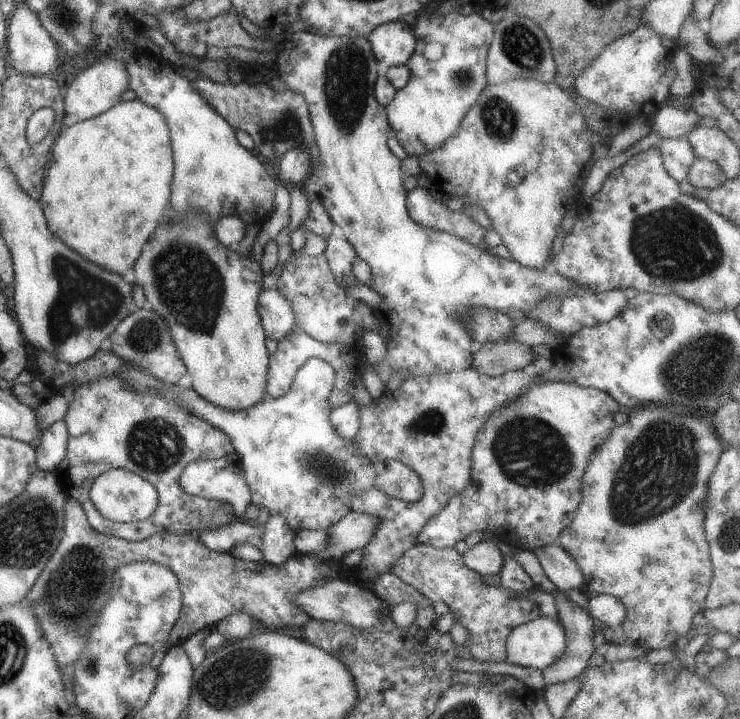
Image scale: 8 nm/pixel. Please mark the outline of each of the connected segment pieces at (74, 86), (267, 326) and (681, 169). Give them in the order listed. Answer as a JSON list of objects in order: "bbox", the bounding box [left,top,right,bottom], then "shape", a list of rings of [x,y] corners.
[{"bbox":[63,58,129,126],"shape":[[[102,58],[98,62],[93,62],[82,72],[74,76],[70,82],[66,96],[63,98],[63,123],[65,126],[98,116],[105,110],[112,108],[120,102],[122,93],[127,89],[129,76],[125,69],[125,62],[112,58]]]},{"bbox":[257,289,295,341],"shape":[[[264,289],[257,300],[257,311],[268,338],[279,341],[295,330],[291,304],[275,289]]]},{"bbox":[656,137,697,183],"shape":[[[685,137],[662,139],[656,145],[663,162],[664,170],[679,183],[684,181],[697,156],[692,152]]]}]

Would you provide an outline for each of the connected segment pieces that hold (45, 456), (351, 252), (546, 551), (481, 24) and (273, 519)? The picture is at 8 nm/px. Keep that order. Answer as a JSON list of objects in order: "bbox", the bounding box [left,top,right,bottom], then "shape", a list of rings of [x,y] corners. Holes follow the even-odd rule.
[{"bbox":[35,416,67,471],"shape":[[[60,416],[56,422],[48,425],[39,436],[39,441],[35,446],[37,469],[54,471],[64,458],[67,442],[67,427]]]},{"bbox":[323,235,358,292],"shape":[[[329,235],[323,255],[328,259],[332,274],[336,277],[337,283],[344,287],[346,292],[349,286],[358,284],[352,268],[358,258],[353,244],[346,238],[337,238]]]},{"bbox":[532,543,584,591],"shape":[[[550,543],[532,551],[548,580],[560,591],[583,590],[584,575],[576,561],[556,543]]]},{"bbox":[385,11,494,158],"shape":[[[450,11],[444,16],[434,14],[418,18],[416,26],[412,27],[416,37],[414,54],[408,59],[406,66],[410,69],[410,80],[394,95],[392,102],[385,106],[390,129],[396,140],[404,147],[410,156],[420,158],[430,151],[443,146],[458,130],[462,119],[478,100],[480,93],[490,83],[487,80],[487,52],[493,39],[494,25],[484,19],[481,14],[469,12]],[[429,42],[440,42],[444,52],[438,60],[426,59],[423,49]]]},{"bbox":[260,515,294,566],"shape":[[[271,515],[265,524],[260,547],[264,562],[278,566],[294,555],[294,535],[283,516]]]}]

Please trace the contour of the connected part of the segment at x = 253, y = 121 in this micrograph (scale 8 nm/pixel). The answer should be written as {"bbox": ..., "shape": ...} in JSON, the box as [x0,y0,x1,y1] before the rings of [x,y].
{"bbox":[191,78,319,173],"shape":[[[198,78],[191,85],[205,98],[222,118],[236,130],[244,130],[252,136],[257,152],[266,158],[282,158],[292,149],[303,149],[310,157],[314,173],[319,166],[319,150],[309,119],[309,110],[301,94],[287,90],[272,90],[267,82],[248,84],[228,82],[220,84],[206,78]]]}

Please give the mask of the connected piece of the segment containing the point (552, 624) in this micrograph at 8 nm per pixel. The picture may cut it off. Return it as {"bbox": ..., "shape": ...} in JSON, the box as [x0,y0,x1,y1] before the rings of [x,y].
{"bbox":[505,615,566,670],"shape":[[[558,615],[558,621],[556,622],[556,620],[552,620],[552,618],[549,617],[545,617],[545,616],[540,616],[537,619],[528,621],[527,623],[521,624],[519,627],[516,627],[510,634],[510,636],[508,636],[507,640],[506,640],[506,644],[505,644],[505,652],[506,652],[506,656],[505,656],[505,660],[506,662],[509,662],[510,664],[519,664],[520,666],[531,666],[532,668],[536,668],[536,670],[538,670],[538,668],[540,668],[540,670],[544,670],[547,666],[550,666],[553,662],[556,662],[560,656],[562,656],[564,654],[565,648],[566,648],[566,637],[565,637],[565,630],[563,629],[563,626],[561,625],[561,621],[559,620],[559,615]]]}

